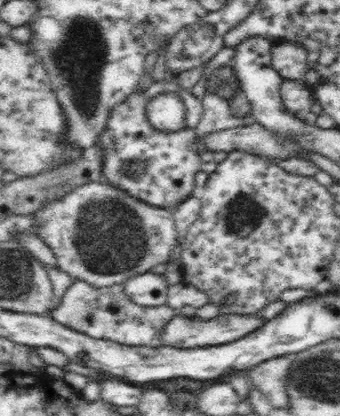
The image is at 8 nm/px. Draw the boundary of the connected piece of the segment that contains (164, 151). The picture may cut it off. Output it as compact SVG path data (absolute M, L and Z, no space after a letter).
M136 91L128 99L124 99L120 105L112 107L106 129L98 141L98 144L105 149L104 163L102 163L103 179L151 206L173 209L178 203L186 201L190 195L197 192L194 181L196 181L196 173L202 171L202 162L197 152L196 131L186 127L172 133L157 131L146 118L146 103L144 92Z

